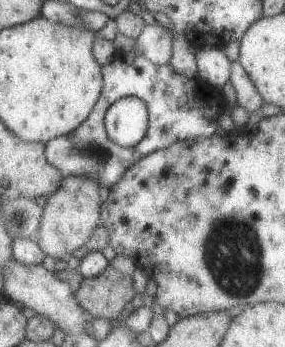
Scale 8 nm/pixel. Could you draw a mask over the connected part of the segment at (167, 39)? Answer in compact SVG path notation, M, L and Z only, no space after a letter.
M150 23L144 27L142 34L137 38L136 50L142 52L154 64L171 64L175 30L169 30L160 23Z

